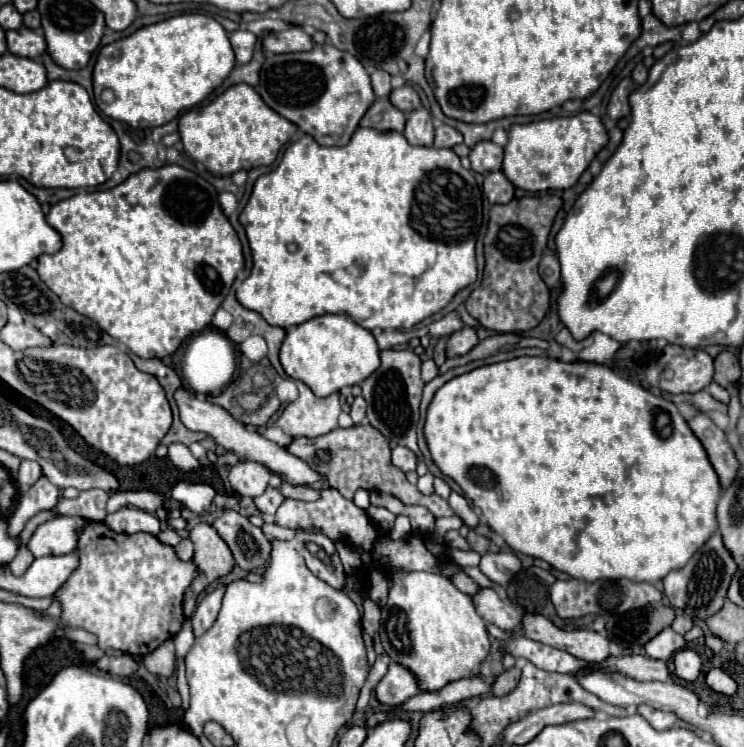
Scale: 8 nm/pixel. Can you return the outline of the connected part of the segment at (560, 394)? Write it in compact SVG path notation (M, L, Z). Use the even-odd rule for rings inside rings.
M518 356L512 360L474 368L438 388L426 412L424 436L432 462L440 468L444 476L452 478L462 488L462 494L472 500L476 508L482 510L486 524L496 534L500 534L514 552L546 560L550 566L566 572L572 578L580 578L586 582L628 578L634 582L654 584L656 580L662 580L670 570L682 568L716 530L716 502L720 498L720 482L700 440L694 436L694 432L670 400L666 400L664 396L654 396L642 384L632 382L606 364L584 360L564 362L546 356Z

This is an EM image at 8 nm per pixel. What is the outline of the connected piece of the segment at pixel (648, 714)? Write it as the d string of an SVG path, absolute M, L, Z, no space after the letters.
M640 704L640 706L638 706L638 714L642 714L656 730L668 730L668 728L672 728L674 722L676 722L674 712L662 712L662 710L650 708L650 706L646 706L646 704Z

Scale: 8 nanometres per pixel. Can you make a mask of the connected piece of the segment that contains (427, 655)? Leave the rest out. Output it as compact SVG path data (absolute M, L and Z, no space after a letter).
M400 572L392 580L388 602L382 608L380 642L382 642L384 652L396 664L402 664L404 668L410 668L410 672L414 672L422 692L440 692L450 682L480 676L480 670L486 664L488 654L490 654L486 622L476 612L472 598L462 594L450 582L450 578L446 578L442 574L432 574L432 572L412 572L412 574Z

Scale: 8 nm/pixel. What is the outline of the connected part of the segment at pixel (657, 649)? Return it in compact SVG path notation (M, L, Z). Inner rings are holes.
M664 628L660 634L656 634L650 642L646 642L646 654L656 660L668 660L676 650L684 648L686 640L682 634L676 634L672 628Z

